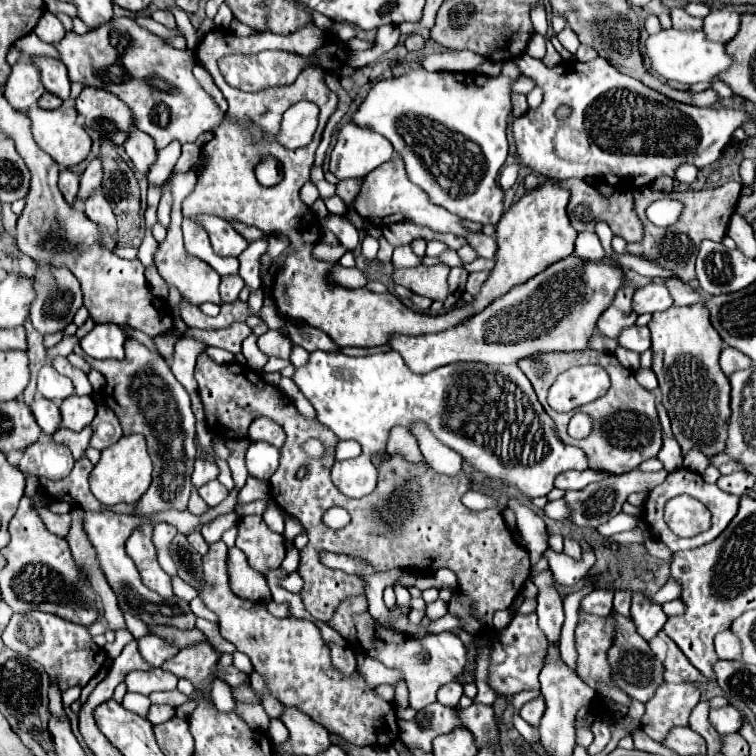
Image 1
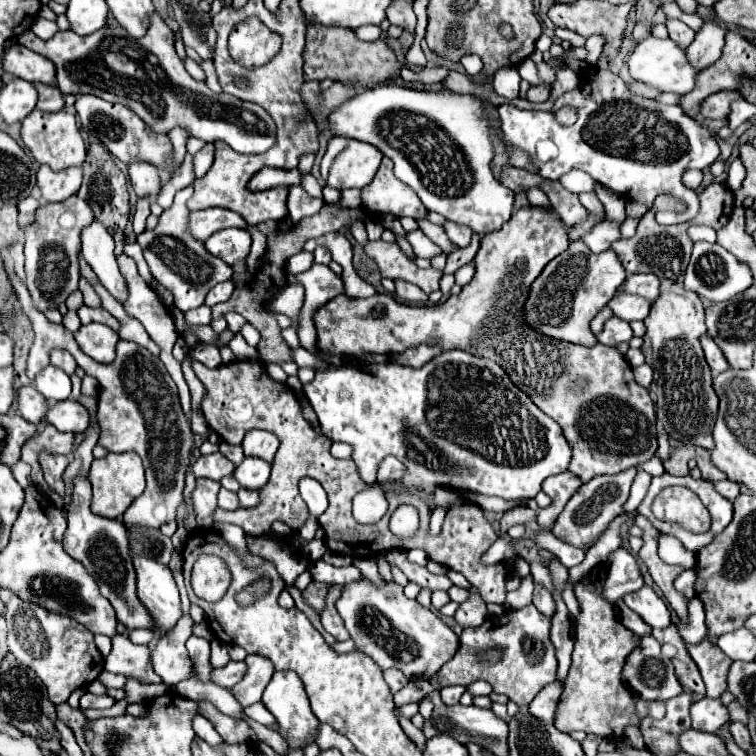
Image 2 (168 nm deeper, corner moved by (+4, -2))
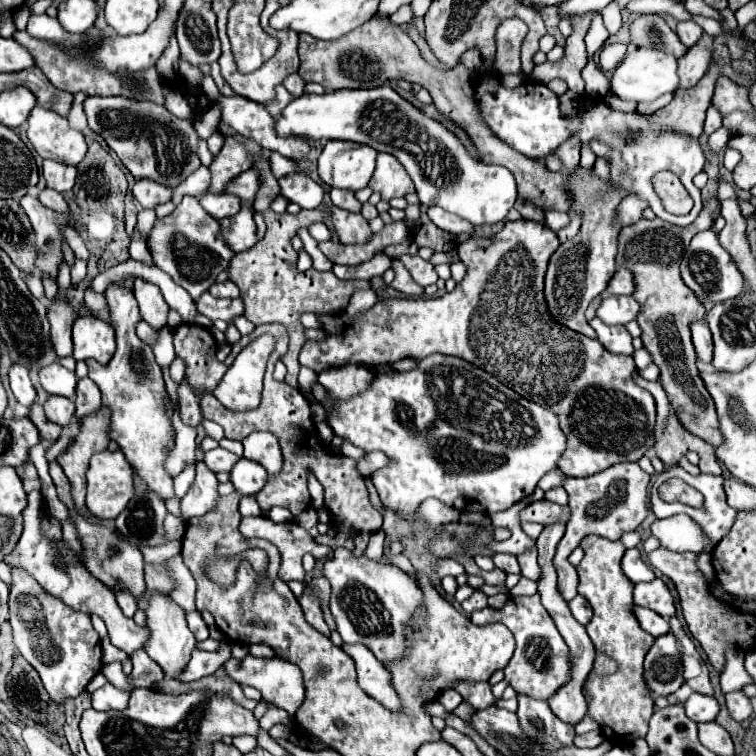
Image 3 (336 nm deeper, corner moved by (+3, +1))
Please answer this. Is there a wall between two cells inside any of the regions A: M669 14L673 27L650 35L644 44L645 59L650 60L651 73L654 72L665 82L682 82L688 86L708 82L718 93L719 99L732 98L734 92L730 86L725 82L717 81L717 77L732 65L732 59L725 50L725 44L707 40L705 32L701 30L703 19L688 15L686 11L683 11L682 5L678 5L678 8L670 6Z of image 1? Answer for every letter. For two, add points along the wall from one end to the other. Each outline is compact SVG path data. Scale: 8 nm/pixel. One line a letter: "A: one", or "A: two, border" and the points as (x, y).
A: two, border (672, 27), (683, 30), (700, 30)

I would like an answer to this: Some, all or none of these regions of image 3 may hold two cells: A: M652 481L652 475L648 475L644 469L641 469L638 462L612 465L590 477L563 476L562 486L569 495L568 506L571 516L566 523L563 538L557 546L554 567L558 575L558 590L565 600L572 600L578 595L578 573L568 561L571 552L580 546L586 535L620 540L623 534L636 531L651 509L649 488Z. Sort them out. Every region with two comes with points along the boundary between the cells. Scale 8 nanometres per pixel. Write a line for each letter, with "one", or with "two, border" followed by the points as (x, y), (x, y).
A: one

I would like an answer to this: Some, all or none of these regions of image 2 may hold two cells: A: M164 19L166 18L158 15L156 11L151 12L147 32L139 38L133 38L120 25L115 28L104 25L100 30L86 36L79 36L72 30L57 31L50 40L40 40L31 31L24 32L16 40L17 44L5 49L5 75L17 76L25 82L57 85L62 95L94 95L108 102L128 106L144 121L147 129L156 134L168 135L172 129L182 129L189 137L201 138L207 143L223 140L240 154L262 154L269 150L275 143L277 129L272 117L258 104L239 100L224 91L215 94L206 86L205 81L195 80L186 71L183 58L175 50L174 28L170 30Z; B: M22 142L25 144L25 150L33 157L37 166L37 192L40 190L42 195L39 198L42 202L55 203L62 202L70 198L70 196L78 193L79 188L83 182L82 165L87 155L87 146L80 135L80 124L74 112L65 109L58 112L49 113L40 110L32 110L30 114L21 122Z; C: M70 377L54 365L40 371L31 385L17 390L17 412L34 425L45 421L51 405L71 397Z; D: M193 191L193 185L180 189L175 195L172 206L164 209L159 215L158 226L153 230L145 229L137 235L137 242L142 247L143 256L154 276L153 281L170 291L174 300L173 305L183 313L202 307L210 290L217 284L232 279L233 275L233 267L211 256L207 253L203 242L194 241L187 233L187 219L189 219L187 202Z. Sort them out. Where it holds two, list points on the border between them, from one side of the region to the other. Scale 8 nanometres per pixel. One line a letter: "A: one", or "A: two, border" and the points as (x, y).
A: two, border (17, 44), (20, 43), (45, 55), (53, 64), (57, 84)
B: two, border (38, 165), (44, 164), (51, 169), (57, 170), (70, 166), (81, 167)
C: two, border (32, 383), (35, 389), (51, 404)
D: one

